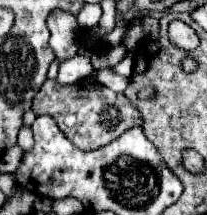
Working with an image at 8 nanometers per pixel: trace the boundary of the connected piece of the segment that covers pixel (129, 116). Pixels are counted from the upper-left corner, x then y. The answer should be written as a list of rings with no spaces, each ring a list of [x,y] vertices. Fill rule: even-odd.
[[[47,80],[39,94],[33,98],[31,110],[39,114],[47,114],[55,118],[61,132],[79,148],[79,150],[95,150],[111,140],[115,140],[119,134],[123,134],[131,126],[141,126],[141,114],[137,108],[131,106],[131,102],[117,94],[103,84],[95,84],[89,80],[79,80],[71,86],[59,86],[55,80]]]

